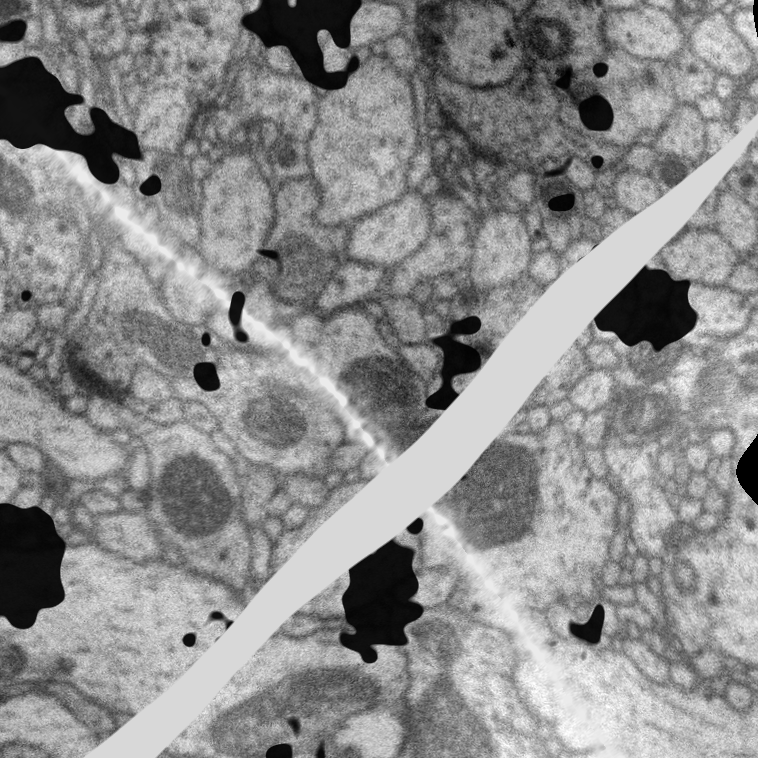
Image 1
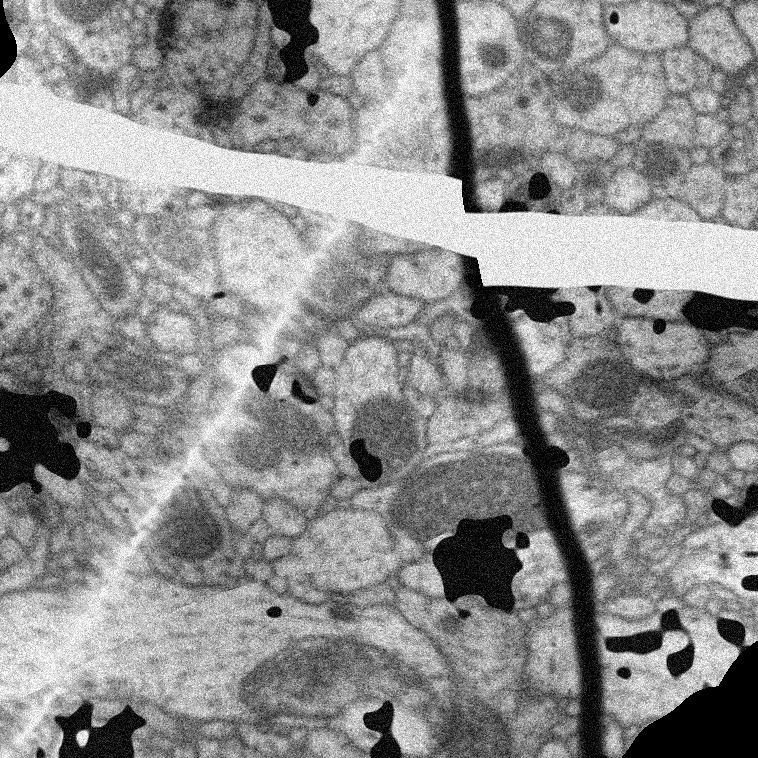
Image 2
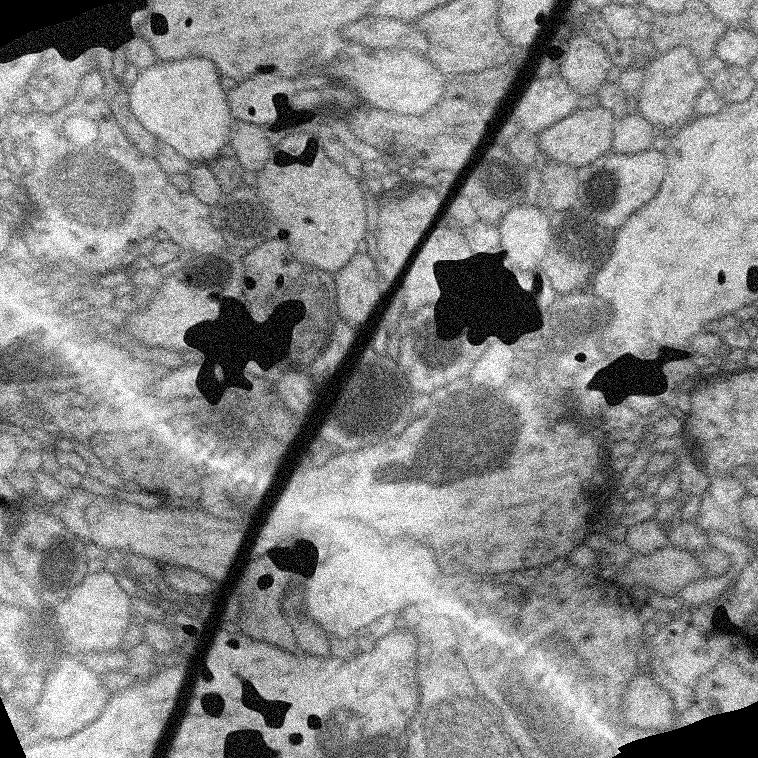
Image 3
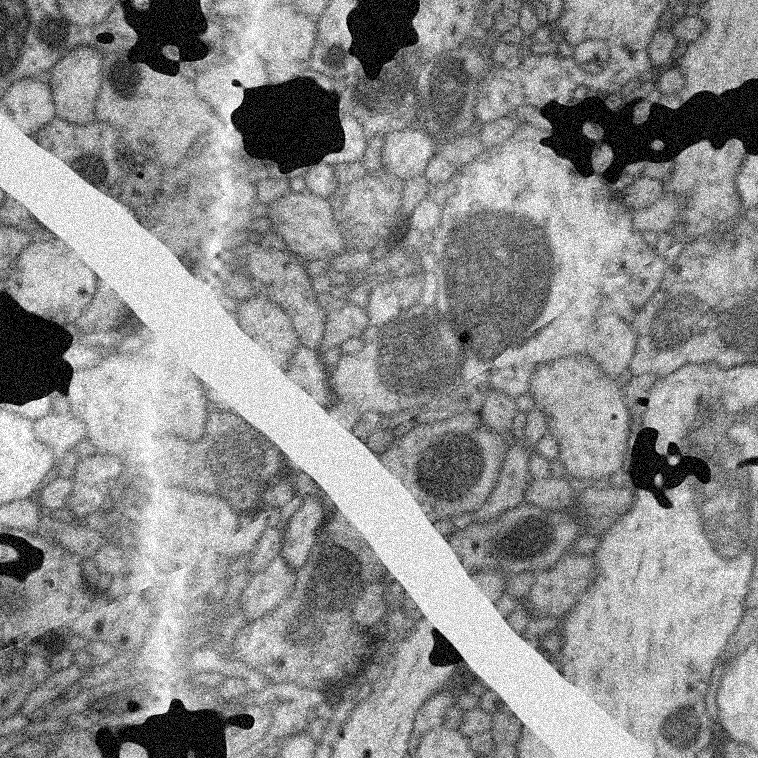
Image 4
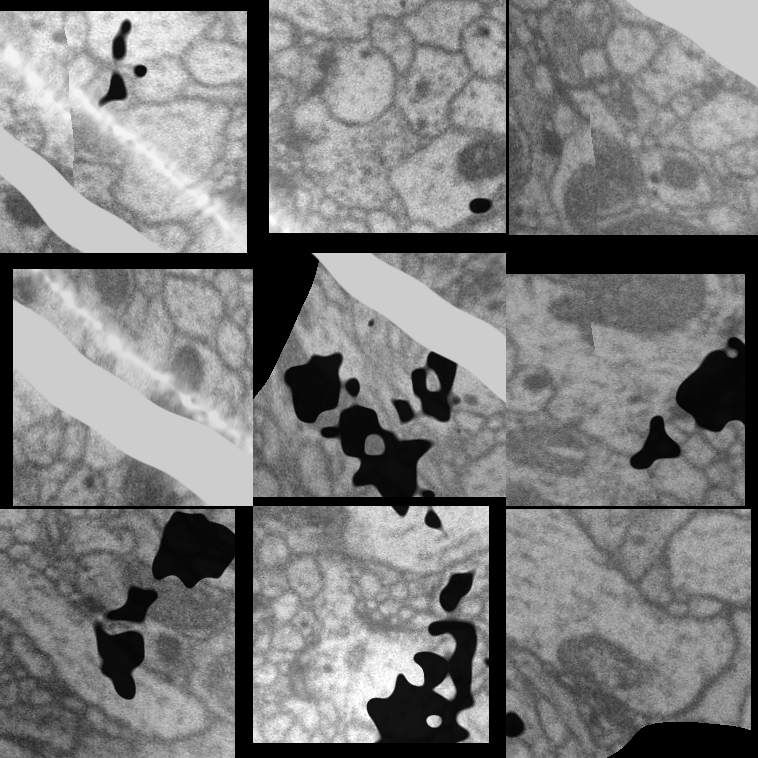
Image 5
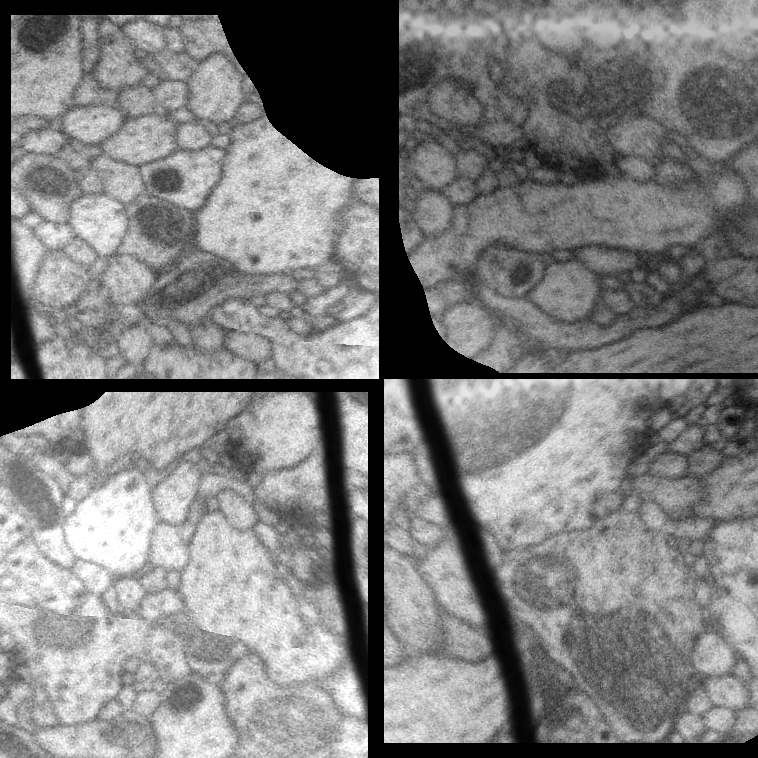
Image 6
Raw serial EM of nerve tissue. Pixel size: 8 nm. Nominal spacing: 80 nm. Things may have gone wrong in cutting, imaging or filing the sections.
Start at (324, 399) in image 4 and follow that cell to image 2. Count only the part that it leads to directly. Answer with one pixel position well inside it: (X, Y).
(390, 309)

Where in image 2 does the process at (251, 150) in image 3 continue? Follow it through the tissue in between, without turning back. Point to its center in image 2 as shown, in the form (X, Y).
(369, 76)

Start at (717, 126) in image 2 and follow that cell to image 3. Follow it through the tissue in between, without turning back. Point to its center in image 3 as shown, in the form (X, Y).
(624, 21)

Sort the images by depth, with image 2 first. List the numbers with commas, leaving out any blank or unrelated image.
2, 1, 4, 6, 5, 3

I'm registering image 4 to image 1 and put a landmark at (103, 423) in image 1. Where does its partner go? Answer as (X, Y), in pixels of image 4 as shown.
(395, 653)

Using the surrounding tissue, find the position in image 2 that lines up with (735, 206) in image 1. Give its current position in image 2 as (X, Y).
(703, 180)

